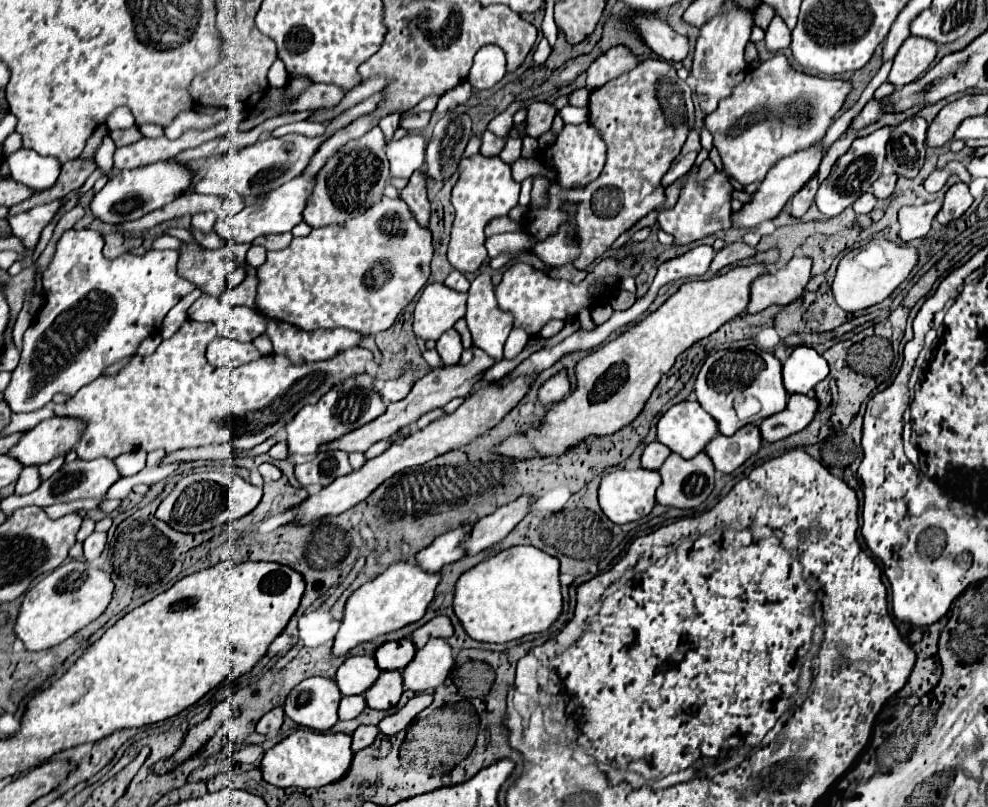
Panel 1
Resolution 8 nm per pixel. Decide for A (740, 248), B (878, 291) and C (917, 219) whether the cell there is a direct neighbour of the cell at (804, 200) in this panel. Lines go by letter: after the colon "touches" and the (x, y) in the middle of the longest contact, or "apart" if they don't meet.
A: apart
B: apart
C: apart

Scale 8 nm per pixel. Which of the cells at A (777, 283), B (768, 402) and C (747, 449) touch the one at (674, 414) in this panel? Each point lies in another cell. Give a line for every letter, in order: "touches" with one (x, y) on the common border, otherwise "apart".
A: apart
B: touches (709, 414)
C: touches (709, 441)

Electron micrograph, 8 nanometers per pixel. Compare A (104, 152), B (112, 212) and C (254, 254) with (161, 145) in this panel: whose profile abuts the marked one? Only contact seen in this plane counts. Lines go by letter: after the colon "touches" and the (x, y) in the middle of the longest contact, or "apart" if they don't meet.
A: touches (113, 156)
B: touches (144, 165)
C: apart

